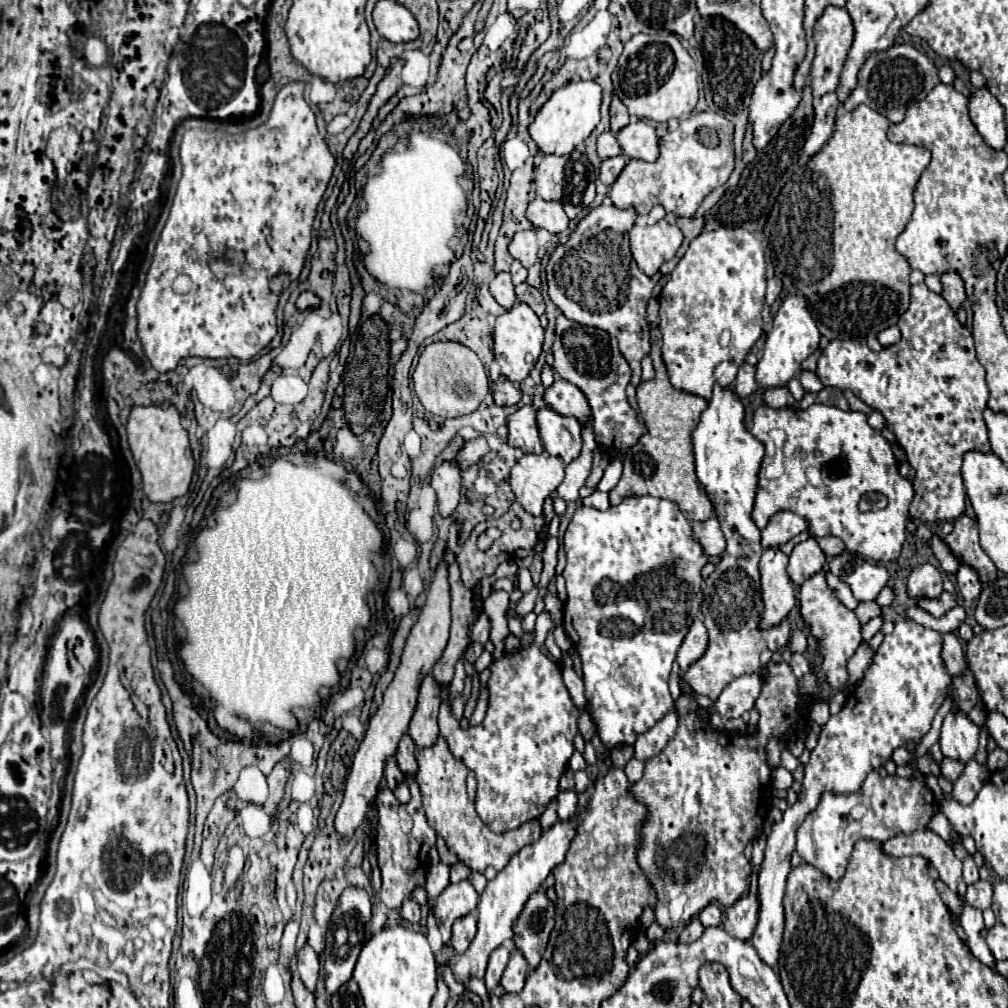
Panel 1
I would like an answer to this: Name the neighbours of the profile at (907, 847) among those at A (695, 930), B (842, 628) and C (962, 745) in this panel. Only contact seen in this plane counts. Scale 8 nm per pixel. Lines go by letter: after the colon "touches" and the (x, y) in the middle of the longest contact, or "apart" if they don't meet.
A: apart
B: apart
C: apart

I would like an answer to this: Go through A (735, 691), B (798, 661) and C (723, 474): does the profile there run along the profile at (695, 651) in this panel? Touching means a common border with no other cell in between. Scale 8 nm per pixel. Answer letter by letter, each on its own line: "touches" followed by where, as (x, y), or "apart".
A: apart
B: apart
C: touches (705, 649)

